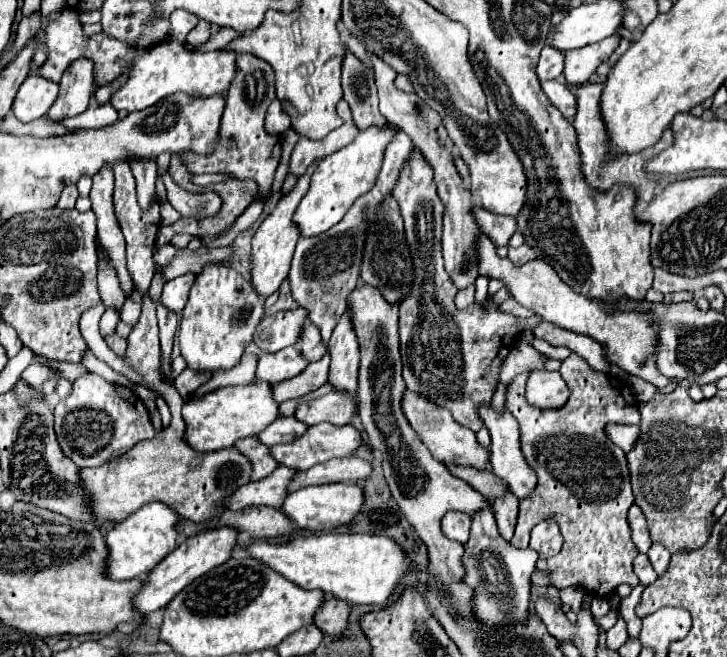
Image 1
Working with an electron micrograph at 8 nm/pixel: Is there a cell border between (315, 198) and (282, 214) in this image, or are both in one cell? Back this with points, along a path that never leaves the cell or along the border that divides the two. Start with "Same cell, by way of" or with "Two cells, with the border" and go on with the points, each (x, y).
Two cells, with the border (300, 237), (300, 232), (296, 229), (295, 224), (292, 223), (292, 217), (303, 196), (307, 193), (312, 173), (315, 171), (315, 164)

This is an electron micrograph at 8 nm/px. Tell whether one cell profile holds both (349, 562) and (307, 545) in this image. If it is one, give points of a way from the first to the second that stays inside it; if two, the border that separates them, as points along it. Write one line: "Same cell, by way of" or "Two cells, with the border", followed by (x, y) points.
Same cell, by way of (327, 561)

